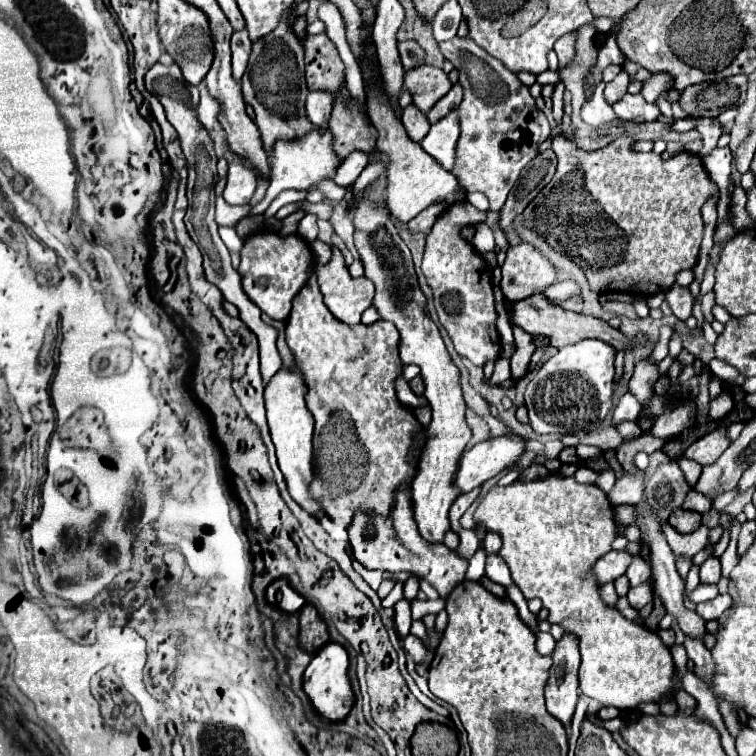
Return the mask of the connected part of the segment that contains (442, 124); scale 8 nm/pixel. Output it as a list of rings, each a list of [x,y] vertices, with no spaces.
[[[454,108],[454,110],[448,114],[448,118],[442,118],[442,120],[438,120],[436,124],[432,124],[428,136],[420,142],[420,146],[422,146],[438,164],[442,164],[448,172],[452,172],[458,136],[460,136],[458,108]]]

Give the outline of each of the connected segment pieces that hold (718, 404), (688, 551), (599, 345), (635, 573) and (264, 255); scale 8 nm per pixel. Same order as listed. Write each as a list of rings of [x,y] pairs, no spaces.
[[[724,388],[720,396],[716,396],[716,398],[712,398],[712,400],[710,400],[708,418],[710,418],[712,422],[718,422],[720,418],[724,418],[724,416],[726,416],[726,414],[732,410],[732,406],[734,406],[734,402],[732,402],[732,396],[730,396],[728,388]]]
[[[666,522],[664,534],[666,534],[670,550],[674,552],[676,558],[694,558],[694,554],[698,554],[708,544],[708,528],[706,526],[700,526],[692,534],[680,534]]]
[[[582,340],[560,348],[548,362],[532,374],[524,404],[528,408],[528,424],[538,434],[572,434],[580,436],[602,426],[612,404],[614,392],[614,348],[602,340]]]
[[[634,556],[634,560],[632,560],[626,576],[630,580],[630,586],[638,586],[638,584],[646,582],[650,578],[650,566],[648,566],[648,562],[644,562],[640,556]]]
[[[260,230],[258,234],[246,238],[244,248],[240,252],[238,274],[242,278],[244,292],[264,314],[268,314],[274,320],[286,320],[290,314],[292,298],[300,292],[300,288],[306,284],[310,276],[312,262],[314,262],[312,252],[300,236],[292,234],[280,238],[274,232]]]

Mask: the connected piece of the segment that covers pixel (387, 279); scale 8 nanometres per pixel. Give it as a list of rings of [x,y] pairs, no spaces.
[[[382,174],[376,178],[368,188],[364,188],[364,196],[360,204],[354,208],[354,242],[360,252],[360,260],[366,270],[366,278],[370,278],[376,286],[374,306],[380,312],[382,320],[392,322],[400,332],[400,356],[402,362],[420,366],[420,376],[426,384],[426,400],[432,408],[432,422],[428,426],[428,440],[426,448],[420,458],[420,472],[412,482],[412,502],[414,502],[414,520],[418,526],[418,534],[430,542],[438,544],[444,540],[448,532],[448,510],[456,496],[460,496],[458,488],[454,486],[454,474],[458,468],[460,454],[466,446],[466,434],[472,434],[464,414],[466,404],[460,390],[460,374],[454,362],[448,356],[444,340],[428,316],[426,296],[418,286],[418,278],[414,272],[412,256],[408,246],[398,234],[398,228],[388,218],[388,210],[384,204],[384,186],[386,176]]]

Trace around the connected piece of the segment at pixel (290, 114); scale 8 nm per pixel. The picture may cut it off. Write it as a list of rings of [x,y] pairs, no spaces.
[[[290,10],[284,14],[278,30],[252,44],[248,68],[240,82],[244,100],[254,108],[256,126],[262,136],[264,150],[270,150],[276,140],[294,140],[308,130],[314,130],[314,124],[308,122],[304,114],[304,102],[308,94],[304,78],[304,48],[302,42],[288,28],[288,16]]]

